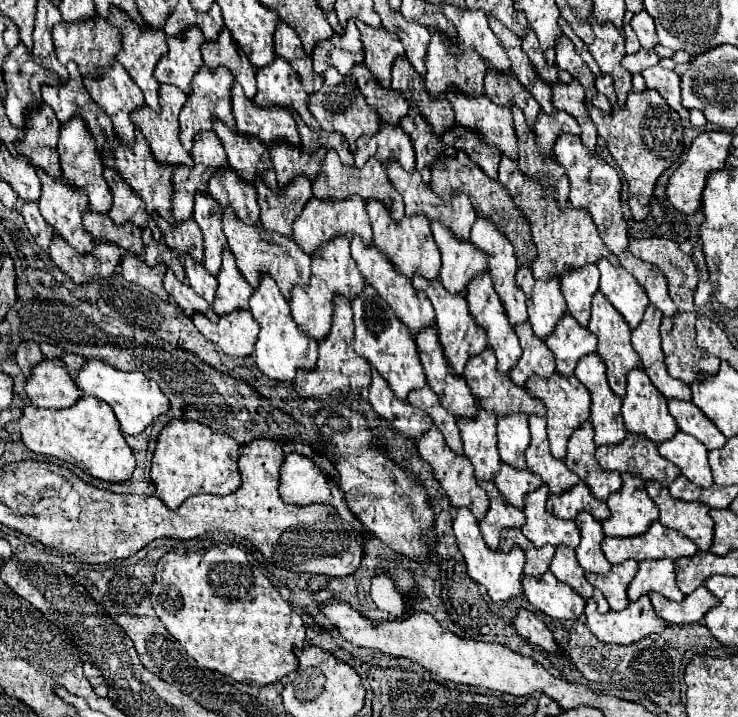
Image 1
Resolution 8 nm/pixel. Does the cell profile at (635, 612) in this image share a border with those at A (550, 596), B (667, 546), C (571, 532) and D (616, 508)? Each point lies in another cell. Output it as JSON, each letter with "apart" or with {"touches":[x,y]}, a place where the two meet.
{"A":{"touches":[584,608]},"B":"apart","C":"apart","D":"apart"}

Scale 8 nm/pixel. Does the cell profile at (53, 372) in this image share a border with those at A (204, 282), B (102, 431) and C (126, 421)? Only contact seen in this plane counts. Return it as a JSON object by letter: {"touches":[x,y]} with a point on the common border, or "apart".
{"A":"apart","B":{"touches":[55,408]},"C":{"touches":[75,384]}}

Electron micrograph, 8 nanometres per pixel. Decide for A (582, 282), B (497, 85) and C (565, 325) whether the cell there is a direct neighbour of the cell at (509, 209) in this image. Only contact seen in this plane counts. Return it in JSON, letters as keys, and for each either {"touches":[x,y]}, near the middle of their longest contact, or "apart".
{"A":"apart","B":"apart","C":"apart"}

